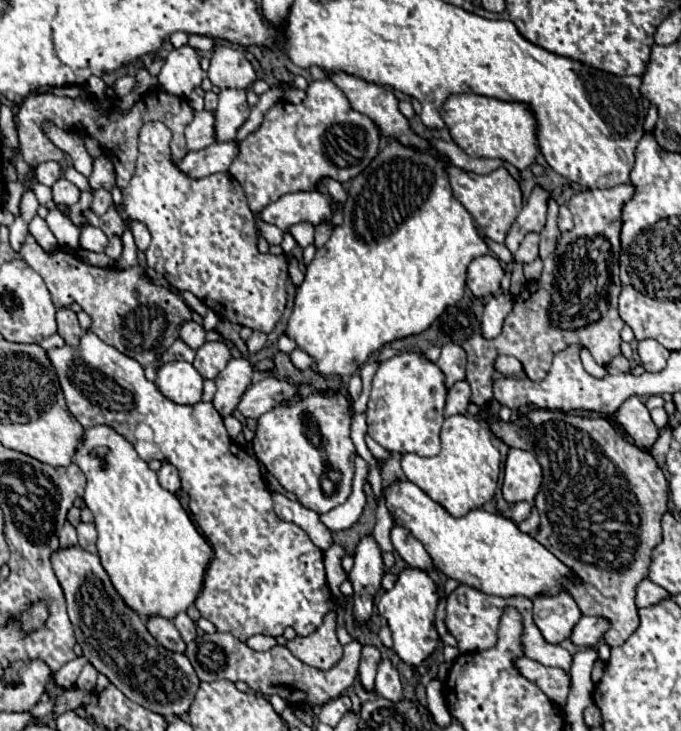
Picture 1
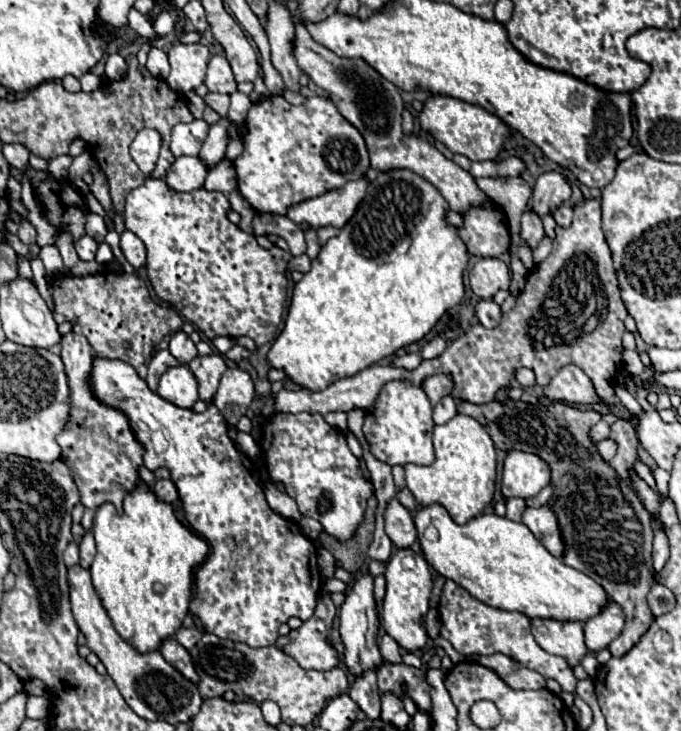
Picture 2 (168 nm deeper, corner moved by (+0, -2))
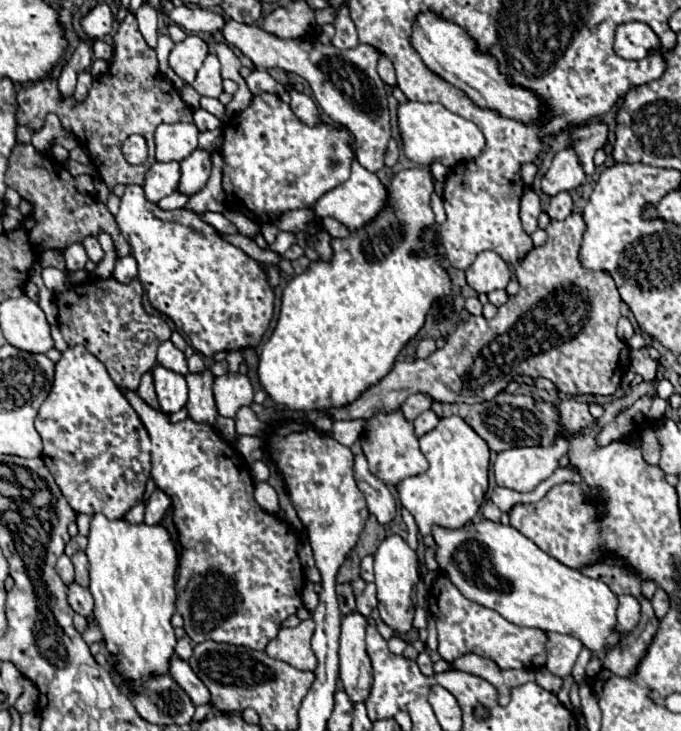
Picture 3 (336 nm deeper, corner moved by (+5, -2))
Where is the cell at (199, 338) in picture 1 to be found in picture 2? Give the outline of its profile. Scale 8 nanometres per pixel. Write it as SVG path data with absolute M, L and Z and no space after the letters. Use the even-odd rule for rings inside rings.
M177 331L177 335L173 335L173 339L169 341L169 351L173 353L173 357L177 357L185 365L193 357L197 357L197 347L195 347L195 343L189 339L189 335L185 331Z

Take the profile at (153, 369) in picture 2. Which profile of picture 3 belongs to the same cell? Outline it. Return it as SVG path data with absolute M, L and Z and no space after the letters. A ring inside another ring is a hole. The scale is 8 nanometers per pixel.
M148 371L144 377L142 377L142 383L140 383L140 389L138 389L138 397L148 403L152 409L160 409L158 405L158 399L156 399L156 393L154 393L154 381L152 381L152 373Z

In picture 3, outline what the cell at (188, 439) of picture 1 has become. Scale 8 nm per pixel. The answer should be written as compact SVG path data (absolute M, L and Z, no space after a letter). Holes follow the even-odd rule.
M126 391L124 393L126 399L130 401L130 405L134 407L134 411L138 413L138 417L142 419L150 441L152 441L152 479L156 483L158 489L162 489L166 495L170 495L172 501L172 511L174 511L174 525L178 529L178 543L182 547L180 551L180 563L178 563L178 579L176 579L176 611L182 615L184 619L184 631L186 635L194 641L194 643L202 643L202 641L216 641L216 643L230 643L230 645L242 645L248 649L258 649L262 651L268 641L272 641L278 633L278 623L282 623L288 615L294 615L298 611L298 607L302 605L302 589L304 589L304 571L302 565L298 561L298 539L294 535L294 531L276 515L266 513L264 509L258 507L258 503L254 501L254 481L250 477L248 465L244 463L244 459L240 459L240 455L228 445L224 443L210 425L206 423L194 423L192 419L184 419L180 423L170 423L168 415L162 411L154 411L152 407L148 407L136 393Z

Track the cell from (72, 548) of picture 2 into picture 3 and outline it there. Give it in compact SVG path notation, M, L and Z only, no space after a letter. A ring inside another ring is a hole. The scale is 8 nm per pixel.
M62 555L62 557L58 559L58 563L56 563L56 573L60 575L60 579L62 579L66 585L70 585L70 583L74 581L74 567L72 567L70 557Z

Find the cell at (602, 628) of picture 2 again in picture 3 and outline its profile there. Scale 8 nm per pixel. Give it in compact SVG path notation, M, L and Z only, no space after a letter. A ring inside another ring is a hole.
M620 595L618 605L618 629L632 631L640 619L640 601L632 595Z

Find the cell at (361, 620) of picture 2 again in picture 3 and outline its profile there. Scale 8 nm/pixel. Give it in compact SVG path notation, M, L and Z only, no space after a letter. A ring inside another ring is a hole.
M356 611L342 619L340 681L352 703L364 703L372 685L372 665L364 647L366 625L366 617Z

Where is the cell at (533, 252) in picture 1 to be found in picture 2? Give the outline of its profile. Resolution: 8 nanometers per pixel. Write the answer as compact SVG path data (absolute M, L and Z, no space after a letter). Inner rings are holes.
M525 211L521 215L521 241L529 247L529 249L537 249L537 245L541 243L541 239L545 237L545 231L543 231L543 225L541 225L541 219L533 213L533 211Z

